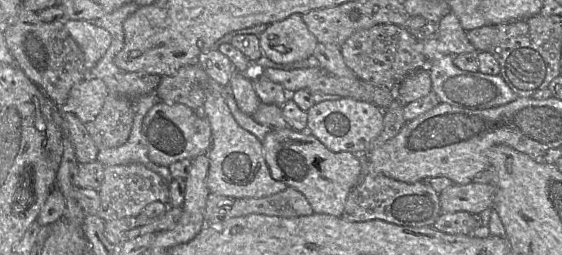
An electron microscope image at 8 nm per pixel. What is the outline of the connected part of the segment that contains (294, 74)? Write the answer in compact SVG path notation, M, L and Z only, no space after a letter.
M251 63L243 74L253 81L266 77L272 82L281 84L289 93L293 93L298 90L309 89L316 80L328 73L321 67L276 69L263 68Z

